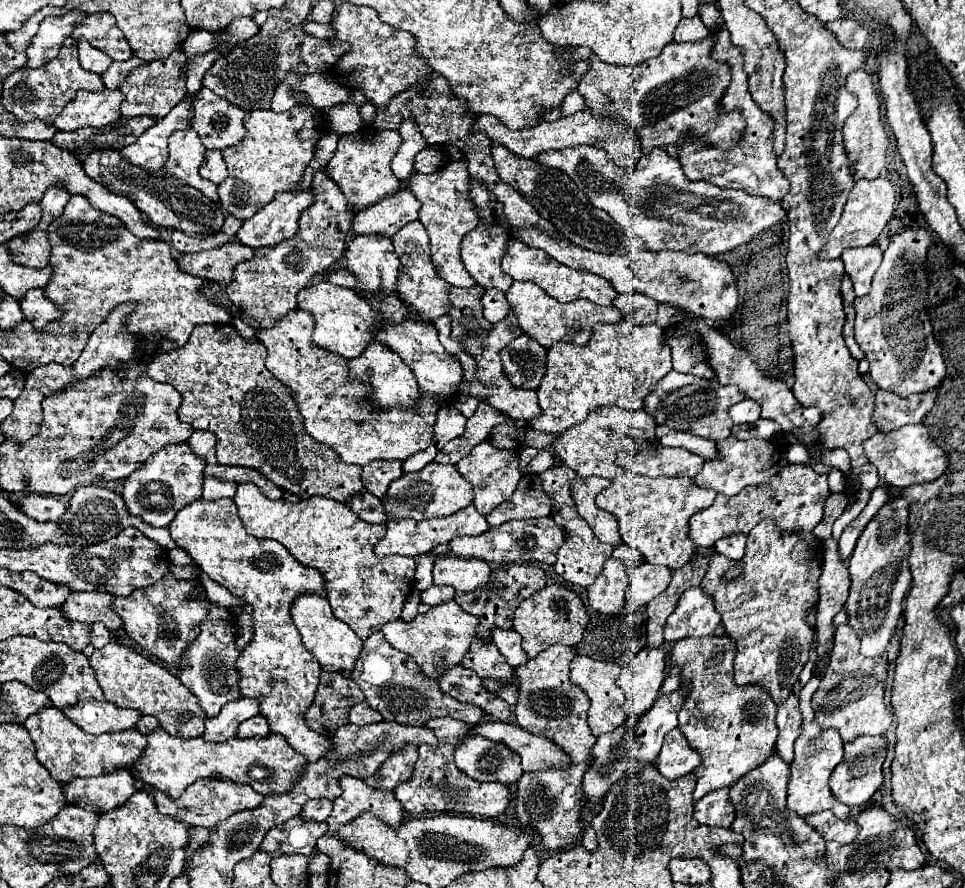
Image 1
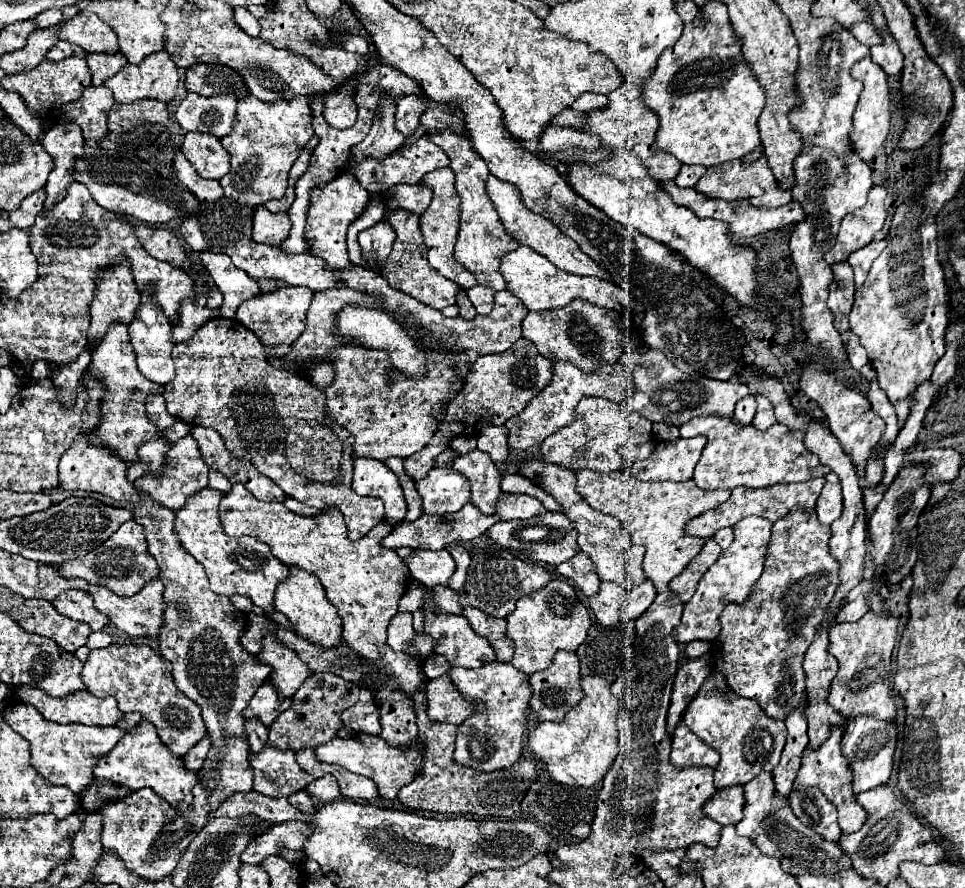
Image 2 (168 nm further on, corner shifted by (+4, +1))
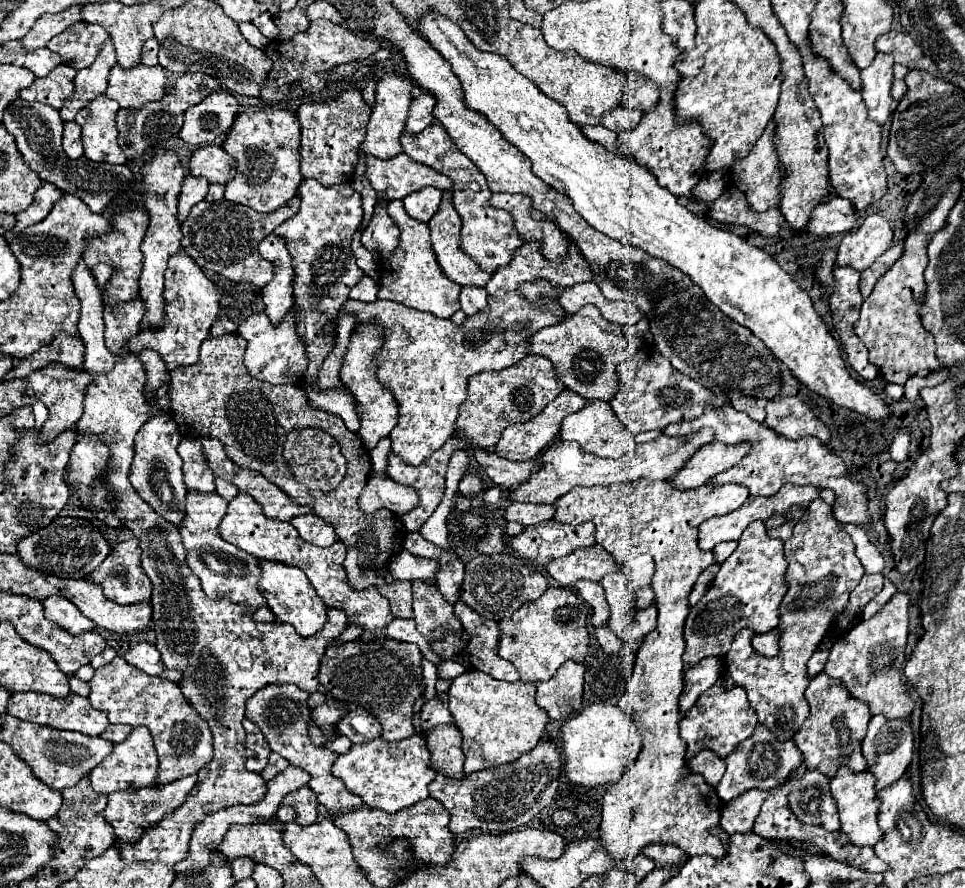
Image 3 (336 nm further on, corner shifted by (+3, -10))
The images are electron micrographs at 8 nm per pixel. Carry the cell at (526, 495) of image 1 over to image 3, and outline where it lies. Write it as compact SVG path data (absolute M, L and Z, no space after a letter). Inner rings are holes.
M510 503L506 507L506 521L516 521L520 525L536 525L542 521L552 519L554 507L552 505L534 505L534 503Z

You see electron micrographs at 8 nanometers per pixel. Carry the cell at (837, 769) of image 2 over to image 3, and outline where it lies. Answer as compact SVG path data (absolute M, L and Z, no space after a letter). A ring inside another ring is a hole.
M840 767L836 771L836 775L830 777L830 791L832 791L832 797L838 803L842 833L858 847L878 843L878 839L882 839L882 831L880 831L878 823L876 823L878 801L874 801L874 795L876 795L874 777L870 773L850 771L850 767Z

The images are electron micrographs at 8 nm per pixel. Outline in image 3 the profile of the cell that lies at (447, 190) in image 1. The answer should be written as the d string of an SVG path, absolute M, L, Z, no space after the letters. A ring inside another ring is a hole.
M442 191L442 203L440 209L434 213L434 217L428 221L430 225L430 237L432 237L432 247L438 259L440 269L444 271L444 275L462 285L462 287L484 287L490 279L490 275L486 275L486 271L482 271L478 267L478 263L474 263L474 259L470 259L462 249L460 249L460 215L454 209L454 201L452 201L452 191Z

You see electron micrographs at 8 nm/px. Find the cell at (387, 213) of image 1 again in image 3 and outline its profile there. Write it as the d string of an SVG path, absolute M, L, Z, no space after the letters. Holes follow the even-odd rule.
M426 187L422 191L414 191L410 195L406 195L402 201L404 201L404 209L418 221L430 221L430 217L438 211L438 205L440 205L440 199L442 199L442 193L438 189L432 189L432 187Z

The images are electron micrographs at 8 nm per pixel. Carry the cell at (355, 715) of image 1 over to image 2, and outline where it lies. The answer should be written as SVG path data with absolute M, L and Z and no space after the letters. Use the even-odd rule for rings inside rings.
M361 700L355 706L347 708L341 716L343 724L349 726L353 732L365 732L365 734L379 734L379 708L373 700Z

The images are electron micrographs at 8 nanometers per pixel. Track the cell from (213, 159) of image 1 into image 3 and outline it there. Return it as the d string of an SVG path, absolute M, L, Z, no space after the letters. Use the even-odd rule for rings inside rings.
M216 145L200 147L190 157L190 175L206 177L208 183L226 185L228 181L234 179L234 173L236 173L234 159Z

